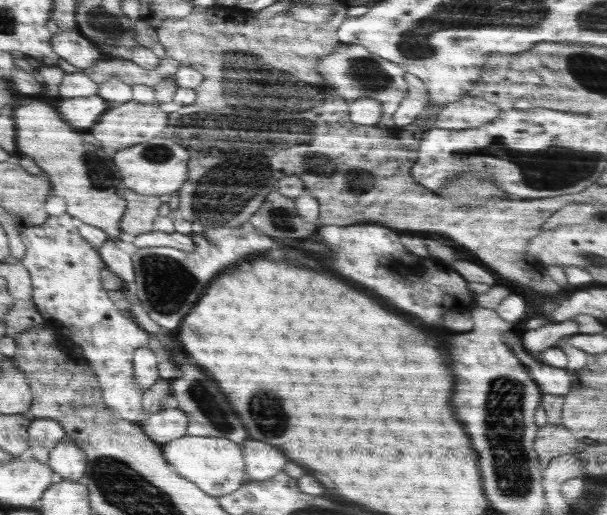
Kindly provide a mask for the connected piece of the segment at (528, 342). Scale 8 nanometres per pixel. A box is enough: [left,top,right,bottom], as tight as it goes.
[522,322,579,358]

